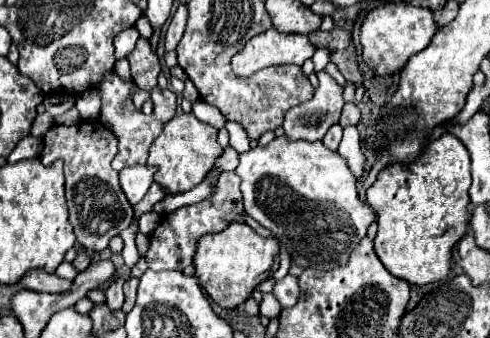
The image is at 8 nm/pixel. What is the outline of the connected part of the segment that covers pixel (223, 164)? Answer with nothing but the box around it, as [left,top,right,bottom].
[209,146,239,174]

